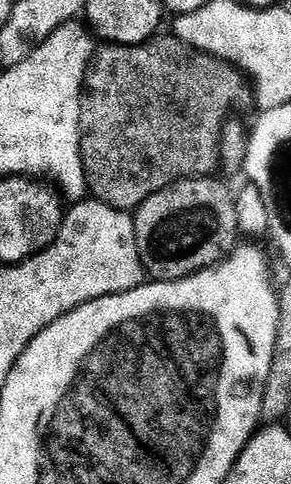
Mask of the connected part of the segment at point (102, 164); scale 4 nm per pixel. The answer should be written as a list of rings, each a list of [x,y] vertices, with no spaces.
[[[155,36],[135,46],[102,44],[86,71],[80,112],[80,152],[89,193],[117,210],[133,212],[148,196],[186,178],[209,178],[222,160],[222,134],[233,110],[251,108],[255,91],[247,75],[224,59],[194,50],[175,36]]]

